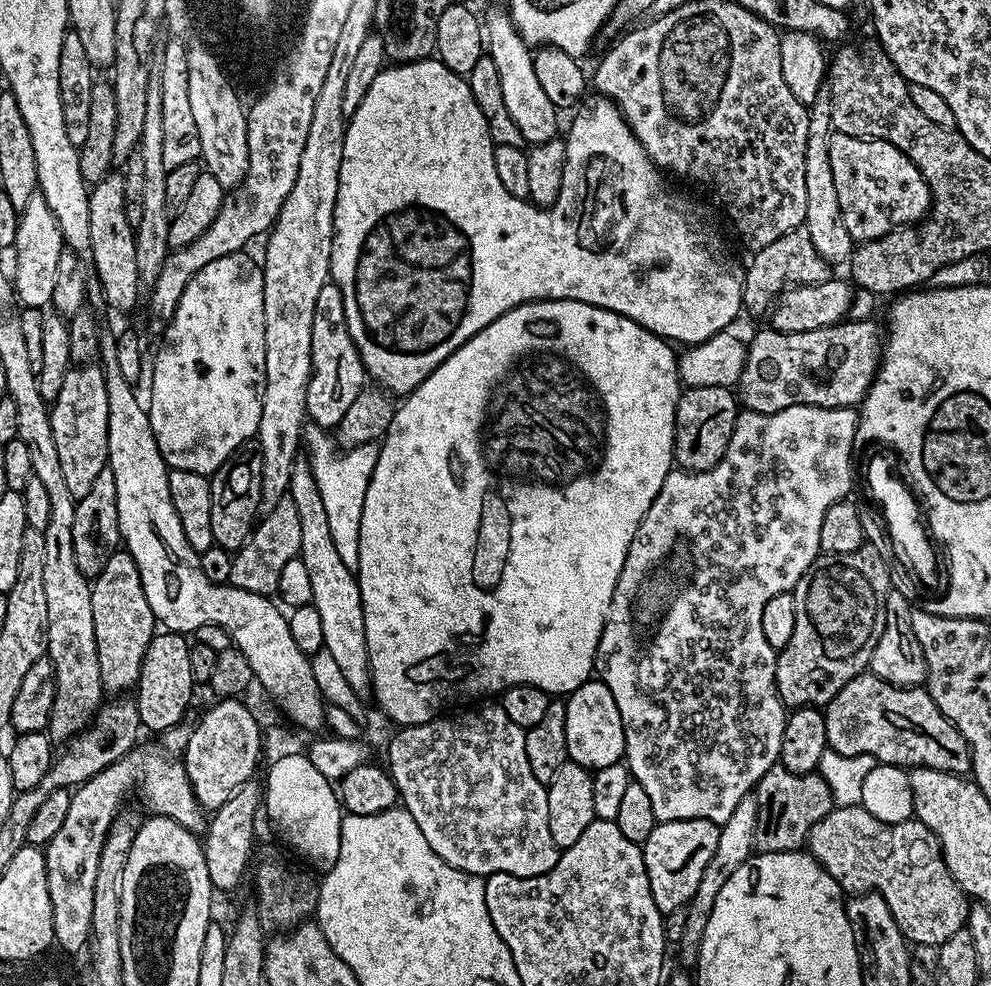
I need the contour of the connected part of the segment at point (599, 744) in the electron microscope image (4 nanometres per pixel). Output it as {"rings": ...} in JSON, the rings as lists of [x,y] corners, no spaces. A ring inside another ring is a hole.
{"rings":[[[590,678],[578,690],[570,693],[566,700],[566,750],[571,763],[595,770],[611,764],[621,763],[624,756],[624,731],[622,730],[622,714],[618,714],[618,702],[614,702],[614,694],[598,678]]]}

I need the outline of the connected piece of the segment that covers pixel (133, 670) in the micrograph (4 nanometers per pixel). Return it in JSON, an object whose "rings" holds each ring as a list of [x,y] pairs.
{"rings":[[[117,550],[113,552],[111,558],[106,562],[106,566],[102,566],[102,570],[91,581],[92,585],[92,605],[94,606],[94,638],[96,639],[96,649],[98,650],[98,670],[102,678],[102,686],[105,693],[120,692],[116,694],[124,694],[127,688],[135,689],[140,683],[140,667],[144,661],[146,650],[150,646],[152,637],[158,631],[158,621],[154,613],[150,610],[150,602],[146,602],[146,590],[142,590],[142,578],[138,574],[138,566],[134,562],[134,558],[127,552],[127,550]]]}

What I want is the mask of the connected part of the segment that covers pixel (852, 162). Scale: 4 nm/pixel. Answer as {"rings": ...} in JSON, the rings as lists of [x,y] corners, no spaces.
{"rings":[[[833,131],[830,170],[838,189],[838,206],[842,206],[842,222],[846,222],[853,241],[882,238],[897,228],[915,226],[932,210],[932,195],[918,166],[898,146],[885,140]]]}

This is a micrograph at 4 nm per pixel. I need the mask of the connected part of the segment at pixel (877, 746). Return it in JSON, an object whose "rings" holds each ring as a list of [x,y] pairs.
{"rings":[[[866,671],[855,676],[823,709],[829,749],[838,754],[870,754],[881,764],[933,768],[964,774],[972,767],[972,751],[962,734],[938,710],[923,687],[900,688]]]}

